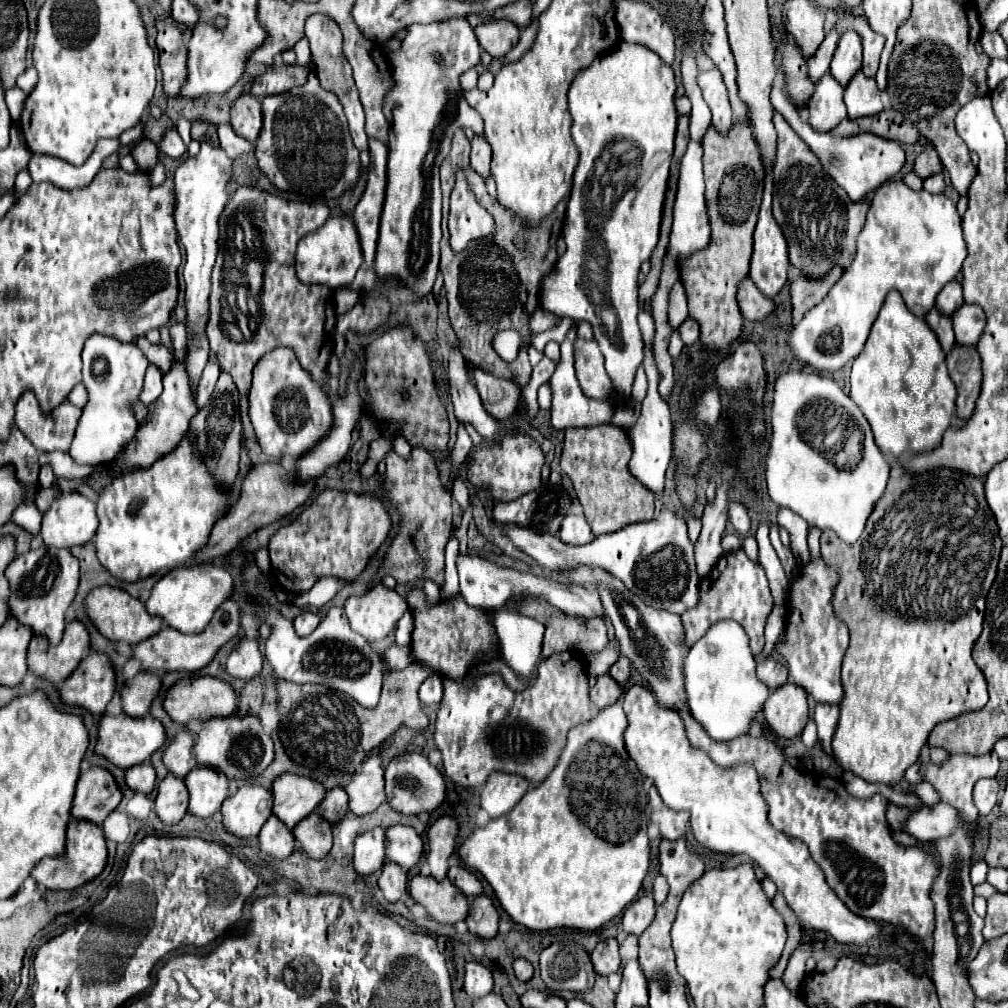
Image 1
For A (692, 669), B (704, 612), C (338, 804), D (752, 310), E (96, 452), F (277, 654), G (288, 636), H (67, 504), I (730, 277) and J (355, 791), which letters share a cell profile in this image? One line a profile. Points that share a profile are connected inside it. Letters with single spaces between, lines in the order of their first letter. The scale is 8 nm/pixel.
A
B
C
D
E
F G
H
I
J

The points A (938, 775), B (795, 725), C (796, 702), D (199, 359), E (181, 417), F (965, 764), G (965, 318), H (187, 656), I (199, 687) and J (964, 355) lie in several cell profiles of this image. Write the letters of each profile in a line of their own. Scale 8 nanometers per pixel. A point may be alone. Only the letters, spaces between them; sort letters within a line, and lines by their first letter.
A F
B C
D
E
G
H
I
J

